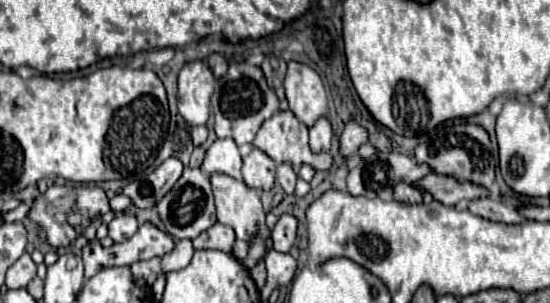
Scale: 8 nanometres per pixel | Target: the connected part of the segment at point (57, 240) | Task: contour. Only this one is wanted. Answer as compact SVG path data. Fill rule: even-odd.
M54 184L42 196L38 196L34 200L34 206L32 206L28 218L42 226L42 230L46 232L46 242L50 246L60 248L60 246L68 246L72 240L75 240L92 218L100 218L102 214L110 212L110 208L114 212L124 212L128 206L130 206L130 198L124 194L114 196L108 206L108 198L106 198L104 190L98 186L56 186ZM73 213L78 214L82 220L80 225L75 227L68 222L68 216Z

